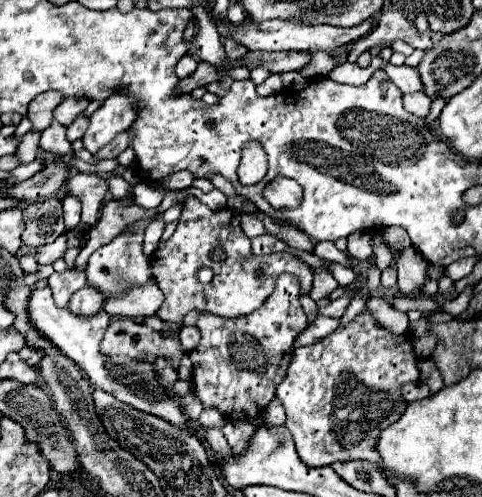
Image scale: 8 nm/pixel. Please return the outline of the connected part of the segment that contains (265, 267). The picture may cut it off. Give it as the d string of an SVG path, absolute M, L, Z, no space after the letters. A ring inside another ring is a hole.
M167 192L165 200L161 202L159 210L165 212L173 204L183 202L183 214L179 218L175 234L167 240L163 248L159 248L151 256L151 270L157 286L163 290L165 300L157 310L157 316L165 322L181 324L183 316L189 310L197 312L213 312L225 318L237 318L251 314L257 310L275 290L275 280L281 272L295 272L301 278L303 292L309 294L313 282L313 270L301 262L299 258L291 256L289 252L269 254L269 256L255 256L249 250L249 238L241 230L241 216L231 208L211 210L203 202L193 196L185 196L183 192ZM221 246L227 254L227 260L213 262L209 258L211 250ZM201 268L213 268L215 278L209 284L201 284L197 272Z

